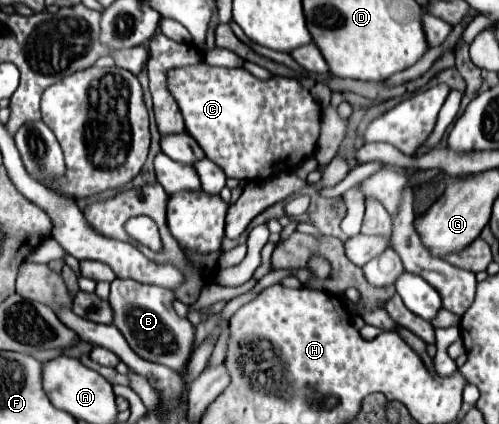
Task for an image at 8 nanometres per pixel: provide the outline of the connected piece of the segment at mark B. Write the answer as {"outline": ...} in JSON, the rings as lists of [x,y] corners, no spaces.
{"outline":[[[116,278],[110,282],[110,306],[114,312],[114,326],[124,334],[128,346],[144,360],[182,370],[190,358],[194,344],[194,326],[174,312],[176,294],[172,290],[142,284],[136,280]]]}

